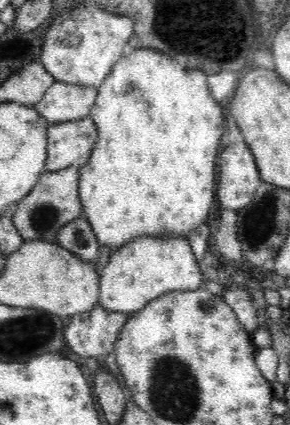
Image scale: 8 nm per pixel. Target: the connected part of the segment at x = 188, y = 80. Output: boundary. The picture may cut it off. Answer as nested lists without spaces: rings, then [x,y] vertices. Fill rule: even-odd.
[[[133,49],[128,54],[125,53],[111,70],[111,74],[98,90],[97,99],[91,109],[90,116],[94,119],[98,137],[97,143],[85,165],[80,167],[79,197],[82,203],[83,216],[93,228],[98,244],[101,247],[109,247],[110,251],[117,251],[125,247],[129,241],[137,237],[189,237],[193,231],[203,232],[203,223],[209,217],[211,203],[215,201],[215,161],[217,161],[217,149],[220,147],[221,137],[224,136],[225,110],[221,103],[215,101],[207,84],[208,75],[201,69],[187,69],[185,63],[165,57],[159,51],[153,49]]]

